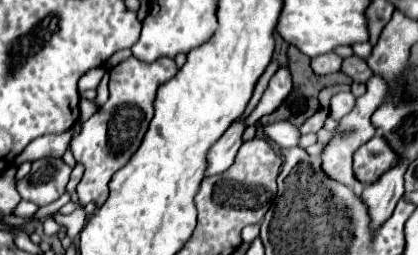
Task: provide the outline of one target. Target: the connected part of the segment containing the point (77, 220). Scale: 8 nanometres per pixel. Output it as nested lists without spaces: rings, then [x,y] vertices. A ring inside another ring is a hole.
[[[84,206],[79,207],[74,212],[68,215],[62,215],[60,213],[54,213],[51,215],[56,222],[60,222],[67,228],[67,236],[69,238],[75,238],[86,223],[86,214]]]

